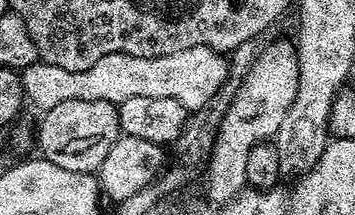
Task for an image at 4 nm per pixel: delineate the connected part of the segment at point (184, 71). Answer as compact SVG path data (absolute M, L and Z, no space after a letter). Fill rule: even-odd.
M207 45L187 47L171 55L140 57L126 53L103 55L99 63L91 63L87 71L67 71L40 59L20 70L21 82L25 88L25 99L38 111L67 103L67 99L99 99L120 103L135 96L170 97L179 99L190 111L201 109L221 89L229 77L229 65L224 52Z

